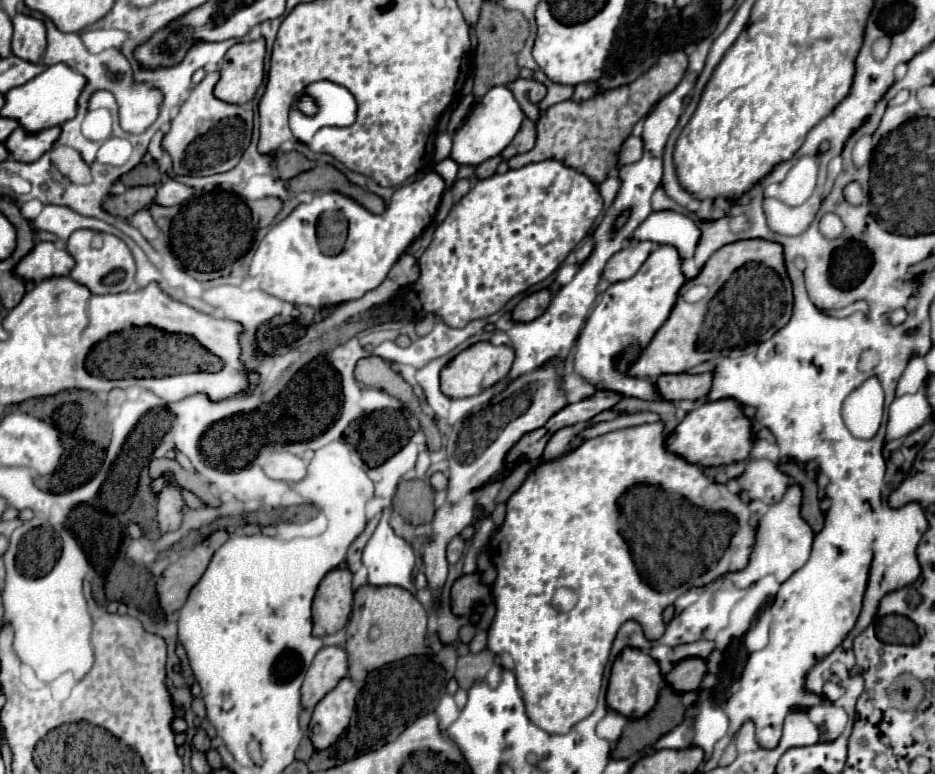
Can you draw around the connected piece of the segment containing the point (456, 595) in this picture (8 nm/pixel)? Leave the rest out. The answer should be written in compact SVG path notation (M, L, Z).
M477 572L461 576L459 580L455 580L455 584L451 588L453 614L467 616L475 608L475 604L479 604L487 596L489 596L489 590L487 590L487 586L481 584Z

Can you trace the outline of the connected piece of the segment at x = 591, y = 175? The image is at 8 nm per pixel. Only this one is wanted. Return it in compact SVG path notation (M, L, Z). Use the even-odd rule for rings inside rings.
M667 52L661 54L657 64L645 72L637 82L629 86L621 86L617 90L607 90L605 94L597 94L585 102L559 102L541 112L539 120L535 122L537 128L537 142L535 148L517 154L509 160L511 168L521 168L531 162L541 162L547 158L559 160L565 166L571 166L585 174L591 182L601 184L611 172L619 168L619 152L623 142L631 136L633 126L647 116L653 106L675 86L681 82L687 70L687 54L685 52Z

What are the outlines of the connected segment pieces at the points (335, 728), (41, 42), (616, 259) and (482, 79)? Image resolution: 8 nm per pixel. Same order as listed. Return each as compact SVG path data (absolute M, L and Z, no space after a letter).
M343 678L329 694L325 694L313 710L309 738L315 752L329 748L345 732L356 708L357 688L349 678Z
M17 14L13 18L13 38L11 38L11 52L13 56L37 64L41 54L45 52L45 26L41 20Z
M641 240L625 242L625 246L609 258L603 276L609 282L619 282L619 280L631 278L641 268L641 264L647 260L653 246L655 246L653 242L641 242Z
M483 2L481 16L475 28L477 28L479 44L477 44L477 60L475 60L477 70L475 70L473 96L481 98L487 90L495 86L505 86L517 78L519 74L517 54L529 36L529 20L521 12L511 12L493 2Z

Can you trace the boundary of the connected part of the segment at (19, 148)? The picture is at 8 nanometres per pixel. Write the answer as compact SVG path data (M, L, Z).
M59 126L41 130L37 134L25 134L25 130L17 128L5 140L5 148L19 162L35 162L53 146L53 142L59 138L59 132Z

